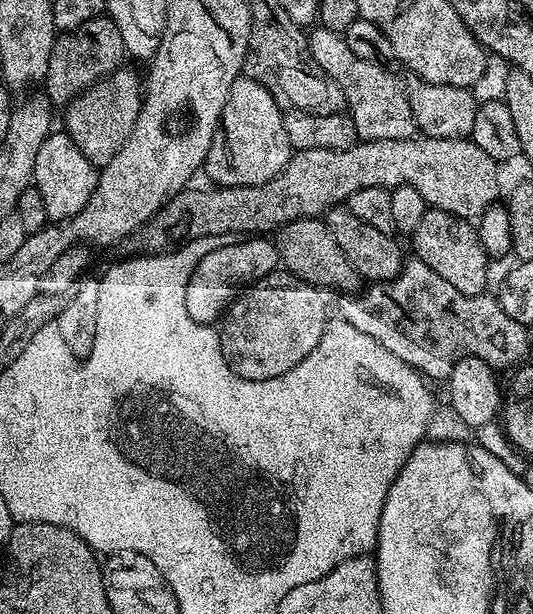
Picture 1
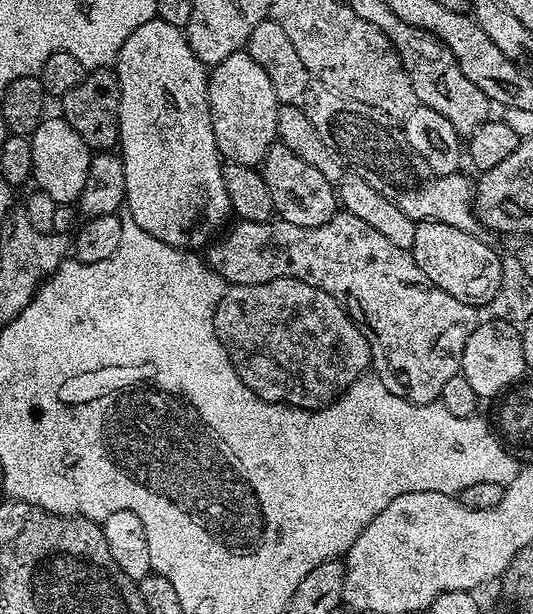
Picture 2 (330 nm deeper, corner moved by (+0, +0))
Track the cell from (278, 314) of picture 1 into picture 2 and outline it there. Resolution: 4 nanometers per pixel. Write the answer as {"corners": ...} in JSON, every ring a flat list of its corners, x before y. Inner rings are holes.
{"corners":[[274,278,270,282,261,284,234,284,229,286,224,292,222,302,218,302,216,313,214,314,214,326,238,378,247,386,254,395,266,404,290,404,294,408,313,408,321,407,325,404,331,404,340,393,344,392,353,384,358,377,365,375,369,371,368,364,372,360,372,351,362,334,362,330,355,324,348,311,341,306,330,294,302,282,298,278]]}

